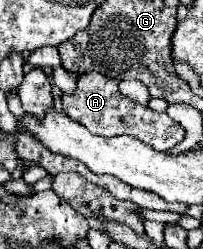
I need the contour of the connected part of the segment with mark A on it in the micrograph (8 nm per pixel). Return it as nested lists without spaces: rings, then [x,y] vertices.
[[[94,71],[78,75],[76,89],[72,93],[62,93],[62,109],[74,121],[86,125],[90,133],[126,133],[144,141],[156,151],[168,151],[186,137],[182,125],[172,121],[166,113],[156,113],[146,105],[134,103],[132,99],[120,93],[118,81],[106,75],[102,77],[102,73],[94,73]]]

